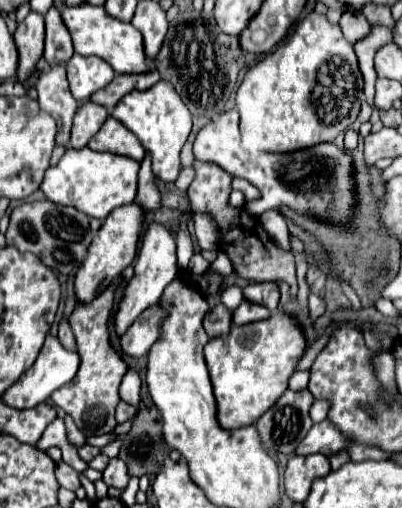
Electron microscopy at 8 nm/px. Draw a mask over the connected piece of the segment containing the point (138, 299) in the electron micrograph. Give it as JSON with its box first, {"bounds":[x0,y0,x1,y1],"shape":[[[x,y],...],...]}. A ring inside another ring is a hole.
{"bounds":[114,223,178,335],"shape":[[[150,223],[142,235],[138,261],[134,263],[134,277],[128,281],[120,309],[114,315],[116,333],[122,335],[146,307],[150,307],[152,303],[158,303],[162,297],[162,291],[172,283],[172,279],[176,275],[178,275],[178,265],[176,265],[176,241],[174,241],[174,237],[164,225]]]}

